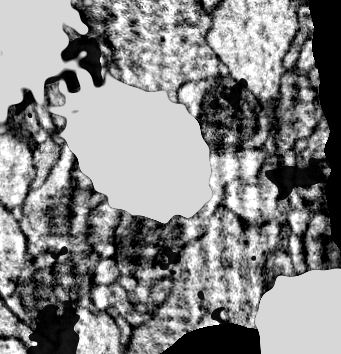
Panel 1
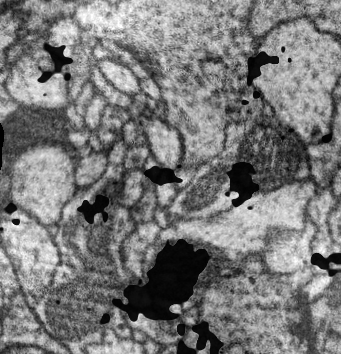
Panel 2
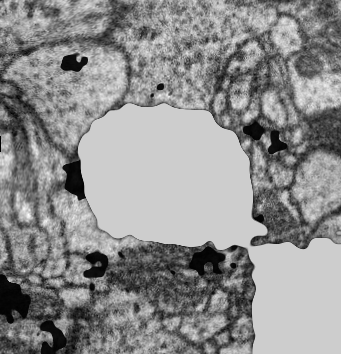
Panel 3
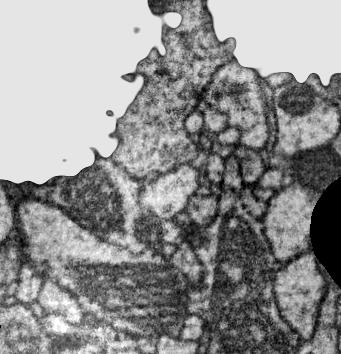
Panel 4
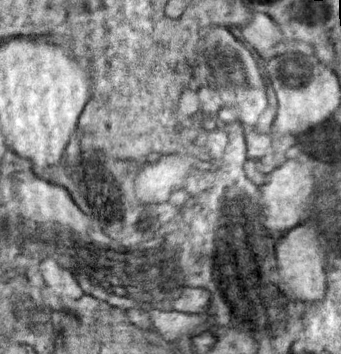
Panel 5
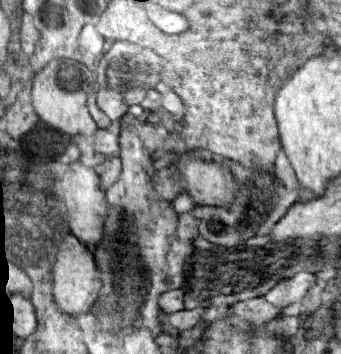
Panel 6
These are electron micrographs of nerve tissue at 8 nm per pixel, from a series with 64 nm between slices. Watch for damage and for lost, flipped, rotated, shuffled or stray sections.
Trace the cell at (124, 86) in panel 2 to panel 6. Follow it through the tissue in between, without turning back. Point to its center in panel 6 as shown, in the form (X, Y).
(152, 103)

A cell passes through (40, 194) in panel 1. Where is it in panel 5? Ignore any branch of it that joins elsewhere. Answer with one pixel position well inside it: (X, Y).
(228, 249)

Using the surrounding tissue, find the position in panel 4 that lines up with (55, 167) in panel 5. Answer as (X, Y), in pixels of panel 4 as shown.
(54, 187)

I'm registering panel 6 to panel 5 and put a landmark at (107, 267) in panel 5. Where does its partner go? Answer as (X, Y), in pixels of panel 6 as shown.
(244, 268)

